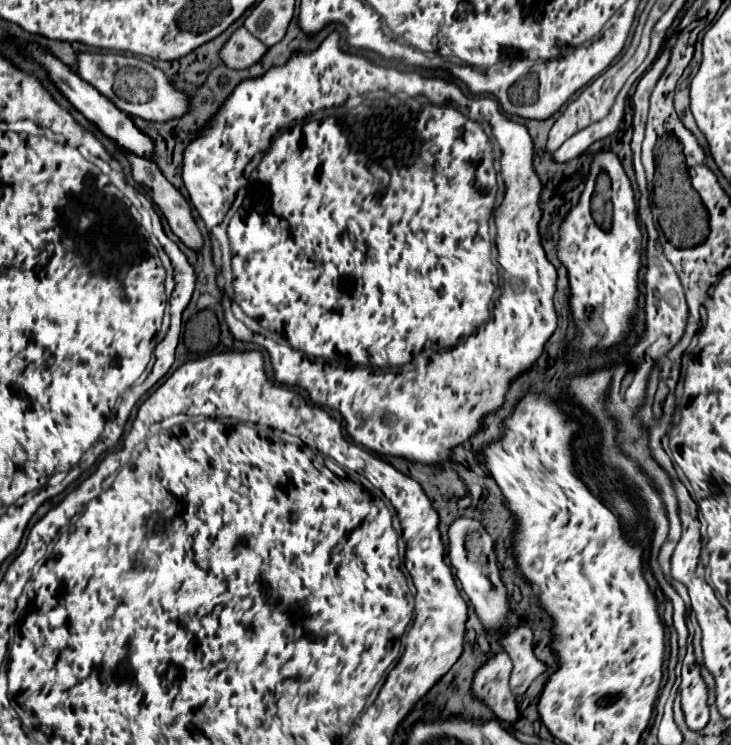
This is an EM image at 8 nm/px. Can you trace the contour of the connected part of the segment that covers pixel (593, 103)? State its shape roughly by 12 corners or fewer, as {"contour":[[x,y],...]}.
{"contour":[[616,74],[588,84],[554,122],[552,154],[576,130],[608,116]]}

